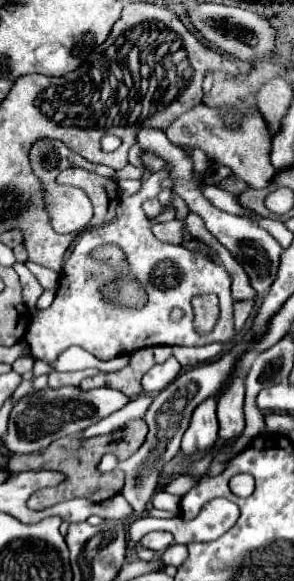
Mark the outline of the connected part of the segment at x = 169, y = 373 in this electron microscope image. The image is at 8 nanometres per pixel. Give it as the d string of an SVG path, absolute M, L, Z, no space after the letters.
M169 357L163 365L151 367L143 377L143 389L145 393L159 393L163 391L177 375L181 373L181 363L175 361L175 357Z

